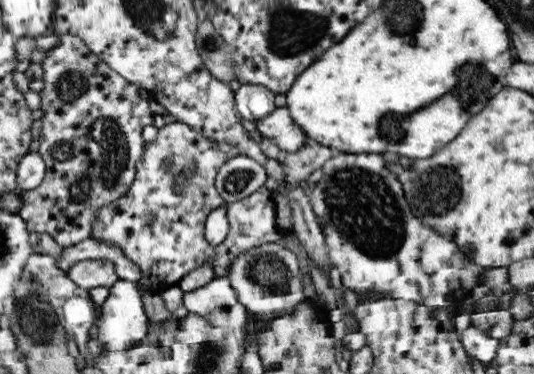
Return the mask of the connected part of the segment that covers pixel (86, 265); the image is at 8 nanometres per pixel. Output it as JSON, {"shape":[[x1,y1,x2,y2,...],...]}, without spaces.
{"shape":[[81,260,68,266,66,275,84,289,111,288,120,278,114,264,106,260]]}

